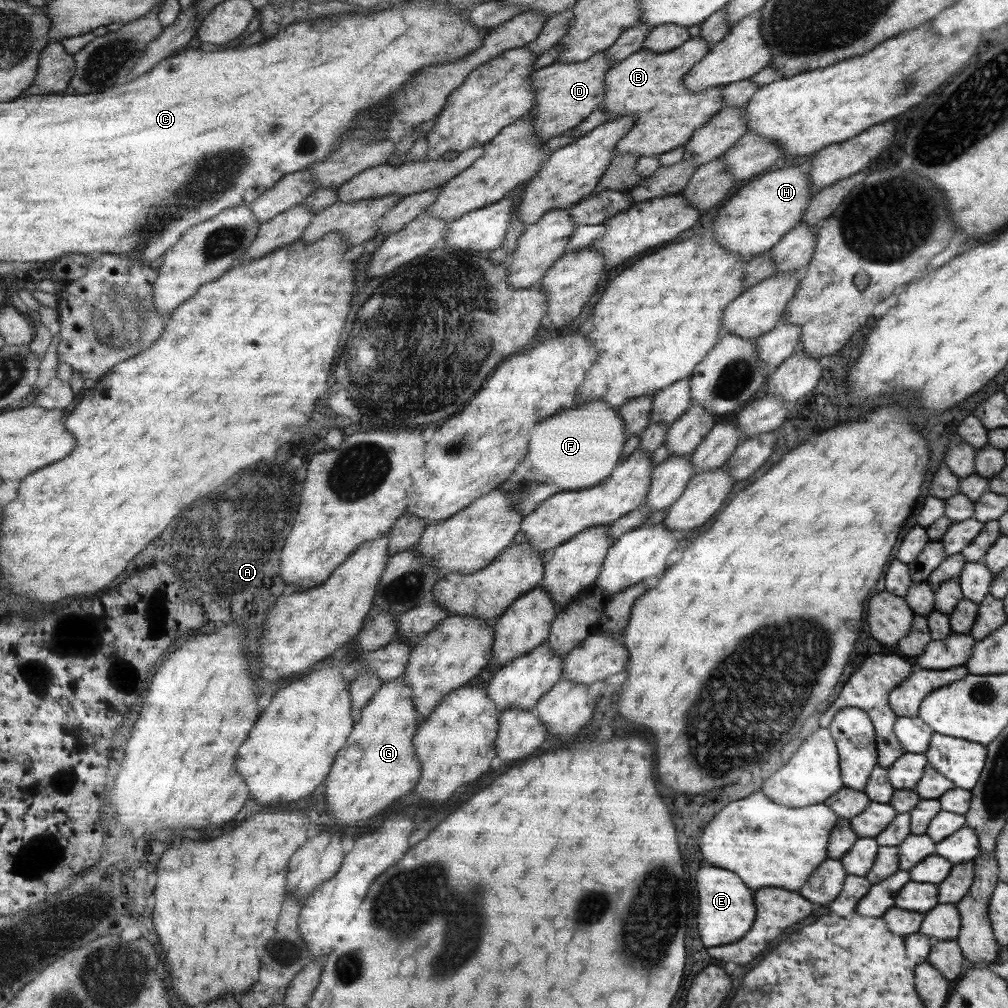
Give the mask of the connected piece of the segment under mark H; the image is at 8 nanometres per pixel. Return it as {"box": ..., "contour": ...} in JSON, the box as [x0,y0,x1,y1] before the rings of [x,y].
{"box":[712,166,814,259],"contour":[[[784,166],[780,169],[772,170],[763,175],[758,180],[744,185],[725,206],[720,210],[718,217],[712,224],[712,238],[730,252],[736,252],[740,256],[746,256],[748,259],[762,255],[776,246],[783,236],[801,223],[804,212],[807,211],[808,203],[814,192],[810,184],[810,176],[800,170],[800,166]]]}

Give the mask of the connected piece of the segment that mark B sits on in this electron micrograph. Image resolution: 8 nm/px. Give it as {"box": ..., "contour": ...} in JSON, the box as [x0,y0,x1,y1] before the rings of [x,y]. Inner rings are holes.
{"box":[600,37,722,157],"contour":[[[691,37],[678,48],[666,52],[652,52],[646,48],[640,49],[628,58],[612,67],[604,82],[606,88],[605,98],[600,111],[605,111],[608,120],[634,119],[632,130],[628,131],[625,138],[616,144],[615,156],[618,154],[634,154],[634,156],[646,157],[666,154],[673,149],[686,145],[695,135],[696,130],[706,126],[718,112],[722,111],[721,88],[715,87],[703,92],[688,91],[683,86],[683,78],[708,54],[711,47],[702,38]]]}

